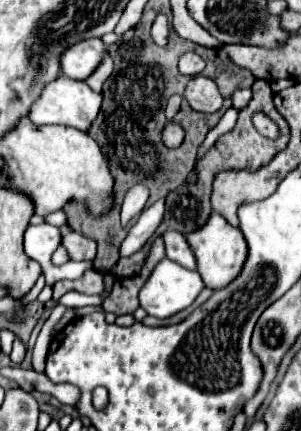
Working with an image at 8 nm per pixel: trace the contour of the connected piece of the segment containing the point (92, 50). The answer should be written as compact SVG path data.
M82 39L68 47L68 51L62 51L60 73L70 79L84 81L100 65L104 51L106 45L100 39Z

